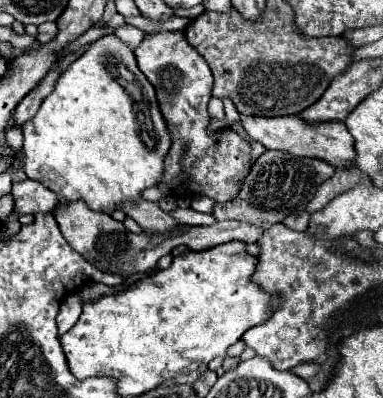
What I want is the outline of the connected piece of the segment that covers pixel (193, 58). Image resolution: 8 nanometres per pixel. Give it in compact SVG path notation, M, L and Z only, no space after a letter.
M182 31L152 33L134 49L138 67L156 89L158 107L168 125L170 149L164 159L162 183L170 185L172 197L206 195L216 203L238 195L254 159L250 143L232 129L210 129L208 101L212 97L212 71L208 63L186 43Z

